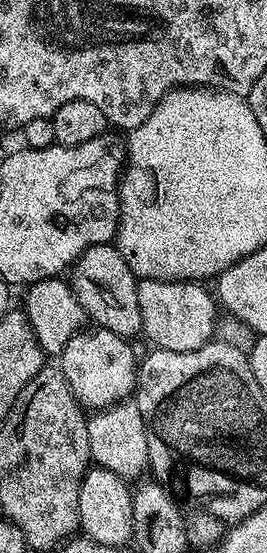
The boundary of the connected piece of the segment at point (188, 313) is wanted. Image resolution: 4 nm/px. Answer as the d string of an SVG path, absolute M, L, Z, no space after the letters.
M138 279L137 280L137 292L139 293L139 317L141 318L141 331L143 335L153 342L154 348L162 351L174 351L175 353L187 353L191 349L199 349L203 344L210 342L214 338L213 331L215 329L215 323L213 327L213 321L217 317L217 311L219 312L218 304L215 302L214 296L204 291L202 284L197 281L178 281L175 283L168 283L167 281L159 281L158 279Z

